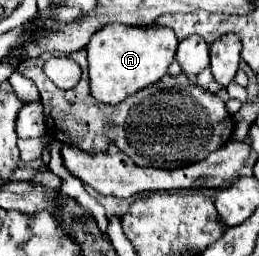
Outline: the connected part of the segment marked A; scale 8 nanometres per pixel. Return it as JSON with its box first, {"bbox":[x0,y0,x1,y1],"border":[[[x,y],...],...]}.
{"bbox":[88,23,178,105],"border":[[[112,23],[100,29],[96,37],[92,37],[92,45],[88,45],[88,67],[90,67],[90,87],[92,95],[100,103],[116,105],[124,101],[128,95],[144,89],[160,81],[168,73],[168,65],[174,59],[178,39],[172,29],[162,25],[148,27],[132,27]]]}

